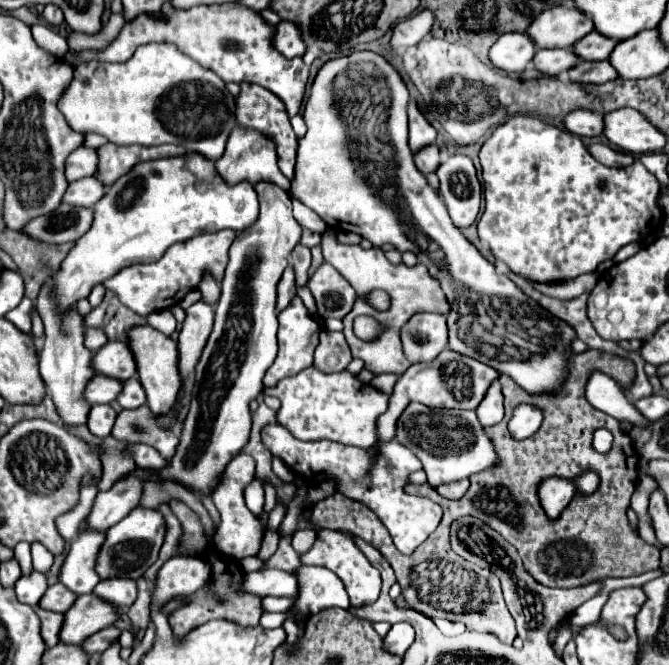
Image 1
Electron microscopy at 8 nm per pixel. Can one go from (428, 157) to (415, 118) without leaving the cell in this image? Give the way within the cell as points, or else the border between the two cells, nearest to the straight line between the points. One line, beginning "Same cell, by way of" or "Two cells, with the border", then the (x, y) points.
Two cells, with the border (414, 154), (420, 152), (422, 148), (426, 148), (426, 146), (431, 146), (434, 143)

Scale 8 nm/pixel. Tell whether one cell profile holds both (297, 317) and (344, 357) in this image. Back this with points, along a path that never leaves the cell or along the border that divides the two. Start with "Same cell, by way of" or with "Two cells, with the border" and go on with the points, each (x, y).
Two cells, with the border (313, 366), (313, 355), (315, 349), (318, 347), (319, 337), (322, 333), (322, 328)

